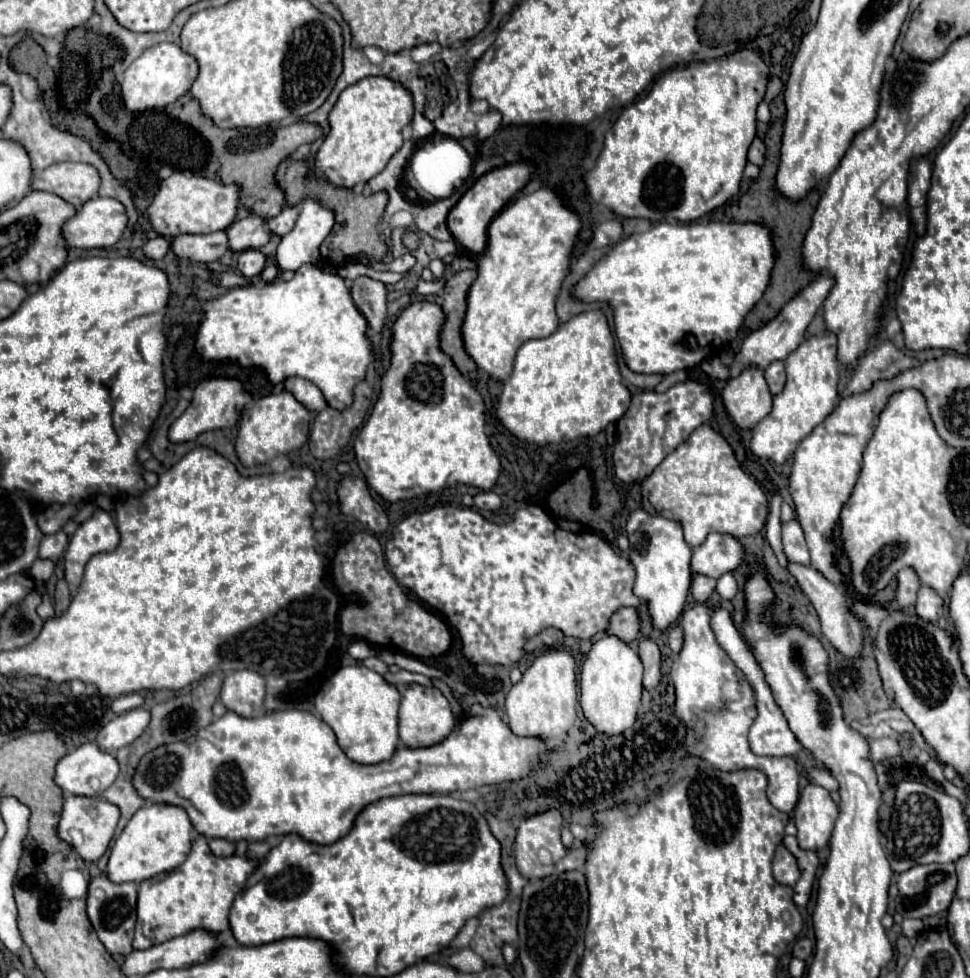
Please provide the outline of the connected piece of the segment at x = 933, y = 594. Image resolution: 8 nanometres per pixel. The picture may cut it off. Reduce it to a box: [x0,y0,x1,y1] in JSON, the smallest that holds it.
[916,584,944,622]

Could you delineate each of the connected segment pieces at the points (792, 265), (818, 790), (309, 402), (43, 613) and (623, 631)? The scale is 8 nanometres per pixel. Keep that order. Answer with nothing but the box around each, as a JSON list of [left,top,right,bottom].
[[728,120,820,330],[794,782,838,850],[286,376,328,412],[37,586,54,620],[608,608,642,642]]

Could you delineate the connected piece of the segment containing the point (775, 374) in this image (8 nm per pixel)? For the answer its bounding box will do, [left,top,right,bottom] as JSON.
[764,362,786,396]

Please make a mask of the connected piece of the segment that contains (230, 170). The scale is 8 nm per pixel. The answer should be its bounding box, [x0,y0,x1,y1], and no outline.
[178,98,322,218]

